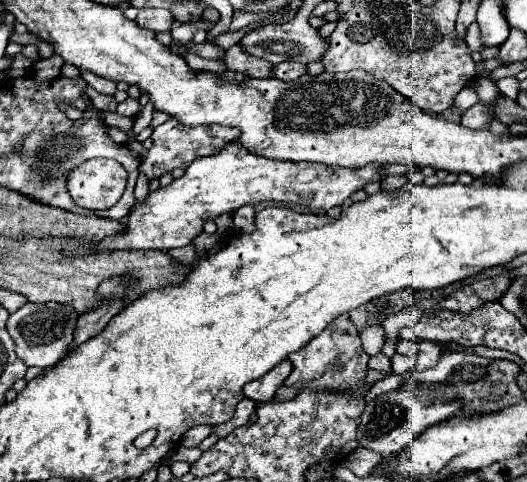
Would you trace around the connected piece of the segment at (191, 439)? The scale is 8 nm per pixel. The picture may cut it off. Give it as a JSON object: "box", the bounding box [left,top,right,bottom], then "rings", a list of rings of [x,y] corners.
{"box":[182,425,213,447],"rings":[[[198,425],[188,429],[186,433],[184,433],[184,437],[182,437],[182,445],[184,447],[190,447],[190,445],[198,445],[204,437],[208,437],[212,432],[213,427],[209,425]]]}

